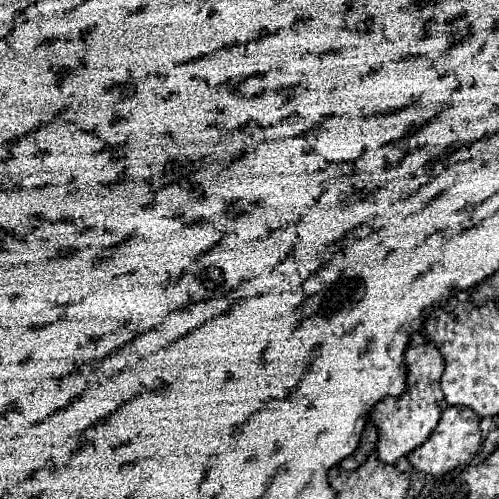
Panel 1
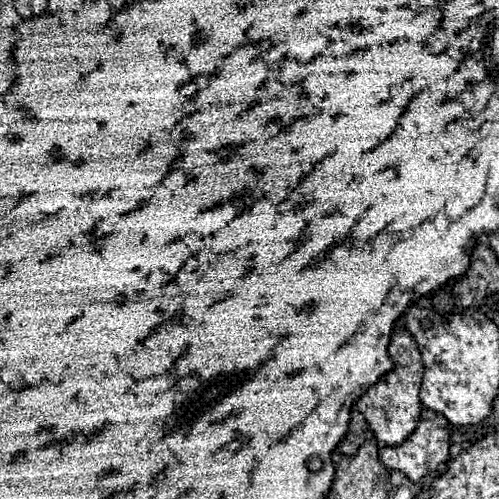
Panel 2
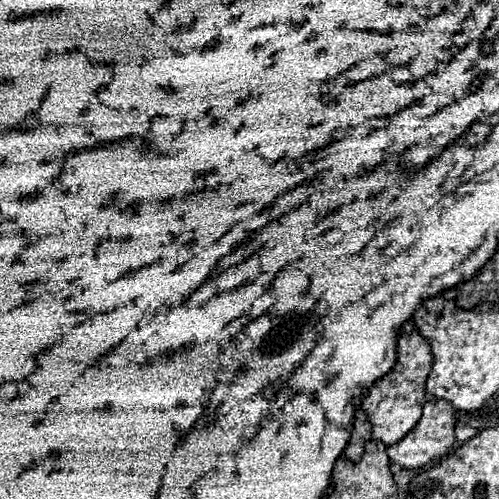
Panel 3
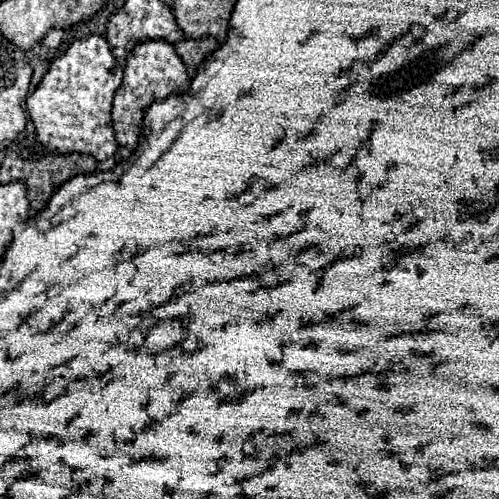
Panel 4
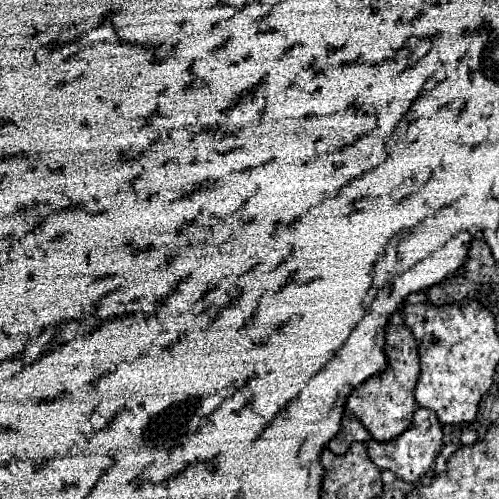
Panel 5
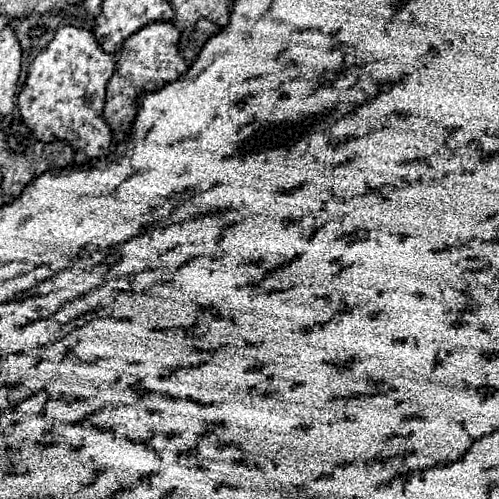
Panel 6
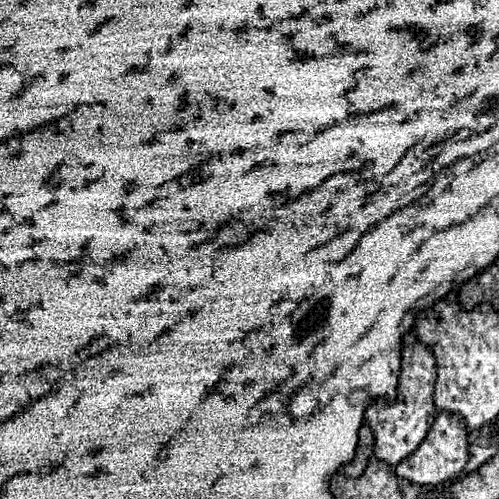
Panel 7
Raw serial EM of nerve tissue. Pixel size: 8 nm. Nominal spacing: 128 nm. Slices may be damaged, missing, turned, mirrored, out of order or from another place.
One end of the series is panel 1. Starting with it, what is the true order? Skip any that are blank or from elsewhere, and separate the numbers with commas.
1, 7, 3, 6, 2, 5, 4

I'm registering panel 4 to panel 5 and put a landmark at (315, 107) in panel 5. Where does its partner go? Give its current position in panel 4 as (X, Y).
(156, 373)

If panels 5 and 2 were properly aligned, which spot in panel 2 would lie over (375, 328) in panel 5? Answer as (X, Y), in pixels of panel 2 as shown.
(375, 329)

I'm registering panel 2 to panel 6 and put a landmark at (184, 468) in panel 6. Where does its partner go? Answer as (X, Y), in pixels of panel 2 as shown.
(257, 21)

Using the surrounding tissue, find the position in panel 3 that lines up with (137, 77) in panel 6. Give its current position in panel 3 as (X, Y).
(399, 382)

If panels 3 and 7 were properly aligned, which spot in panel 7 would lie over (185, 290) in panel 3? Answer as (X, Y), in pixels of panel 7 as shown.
(190, 294)

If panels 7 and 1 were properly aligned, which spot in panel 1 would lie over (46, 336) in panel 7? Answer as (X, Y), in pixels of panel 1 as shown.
(41, 340)

